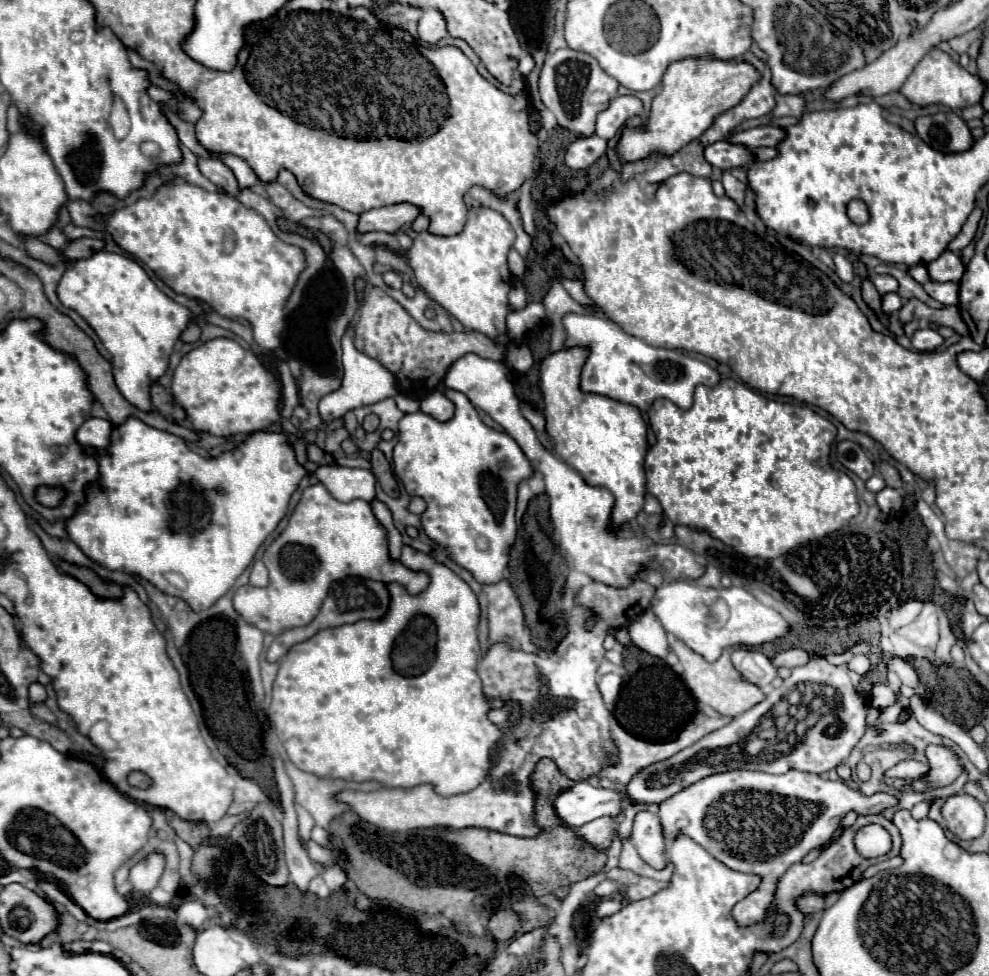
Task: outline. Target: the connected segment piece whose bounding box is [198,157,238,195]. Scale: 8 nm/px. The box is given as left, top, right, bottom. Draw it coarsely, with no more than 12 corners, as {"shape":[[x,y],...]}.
{"shape":[[198,157],[198,169],[222,191],[238,193],[232,171],[220,161]]}

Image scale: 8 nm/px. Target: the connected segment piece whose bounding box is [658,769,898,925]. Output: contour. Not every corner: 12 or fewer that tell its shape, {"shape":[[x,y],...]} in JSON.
{"shape":[[796,769],[728,771],[660,805],[730,869],[762,877],[734,909],[754,925],[778,877],[848,811],[890,793]]}

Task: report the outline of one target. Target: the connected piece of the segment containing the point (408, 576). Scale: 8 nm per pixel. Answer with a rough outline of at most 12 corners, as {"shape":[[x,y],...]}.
{"shape":[[302,491],[266,549],[270,585],[232,603],[270,635],[308,625],[330,583],[410,593],[424,573],[388,557],[368,501]]}

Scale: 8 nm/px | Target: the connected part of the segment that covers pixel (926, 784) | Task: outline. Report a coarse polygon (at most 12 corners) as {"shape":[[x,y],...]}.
{"shape":[[928,745],[930,769],[908,785],[926,793],[952,785],[964,773],[946,745]]}

